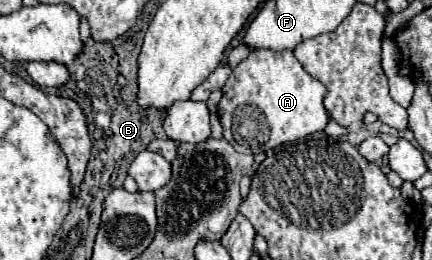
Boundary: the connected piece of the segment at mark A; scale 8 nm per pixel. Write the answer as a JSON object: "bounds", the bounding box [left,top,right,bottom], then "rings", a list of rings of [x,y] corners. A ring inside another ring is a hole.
{"bounds":[218,48,330,154],"rings":[[[256,48],[232,70],[232,76],[222,88],[218,116],[224,138],[242,154],[260,154],[308,134],[322,132],[330,122],[330,114],[324,108],[326,94],[328,88],[302,68],[292,50],[274,52]]]}

